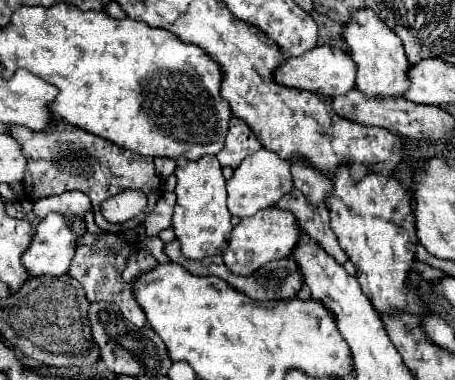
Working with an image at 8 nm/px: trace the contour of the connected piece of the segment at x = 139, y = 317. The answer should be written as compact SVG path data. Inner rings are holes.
M87 233L83 239L79 239L79 247L77 247L75 259L73 259L71 267L69 267L69 275L75 277L83 285L83 289L87 293L87 299L91 303L95 303L95 301L117 303L127 321L131 321L135 327L145 327L147 319L145 319L141 307L137 305L137 301L133 297L131 285L121 279L121 273L125 269L127 257L131 255L133 249L135 249L133 243L125 241L123 237L119 237L115 233L103 233L103 235L89 235Z

